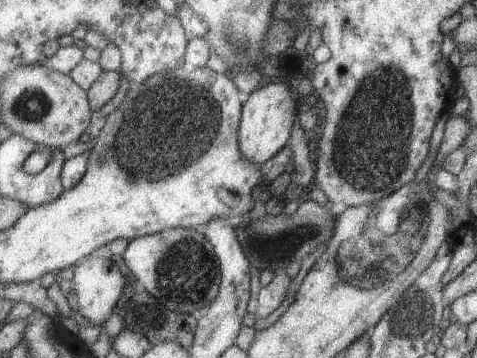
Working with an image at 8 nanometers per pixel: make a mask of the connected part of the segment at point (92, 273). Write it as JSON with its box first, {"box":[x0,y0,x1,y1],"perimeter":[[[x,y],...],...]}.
{"box":[72,254,126,325],"perimeter":[[[94,254],[85,256],[77,263],[77,267],[73,269],[72,282],[78,306],[77,313],[93,325],[105,323],[105,319],[113,313],[113,307],[117,306],[126,286],[124,276],[115,263],[110,258],[98,257]]]}

